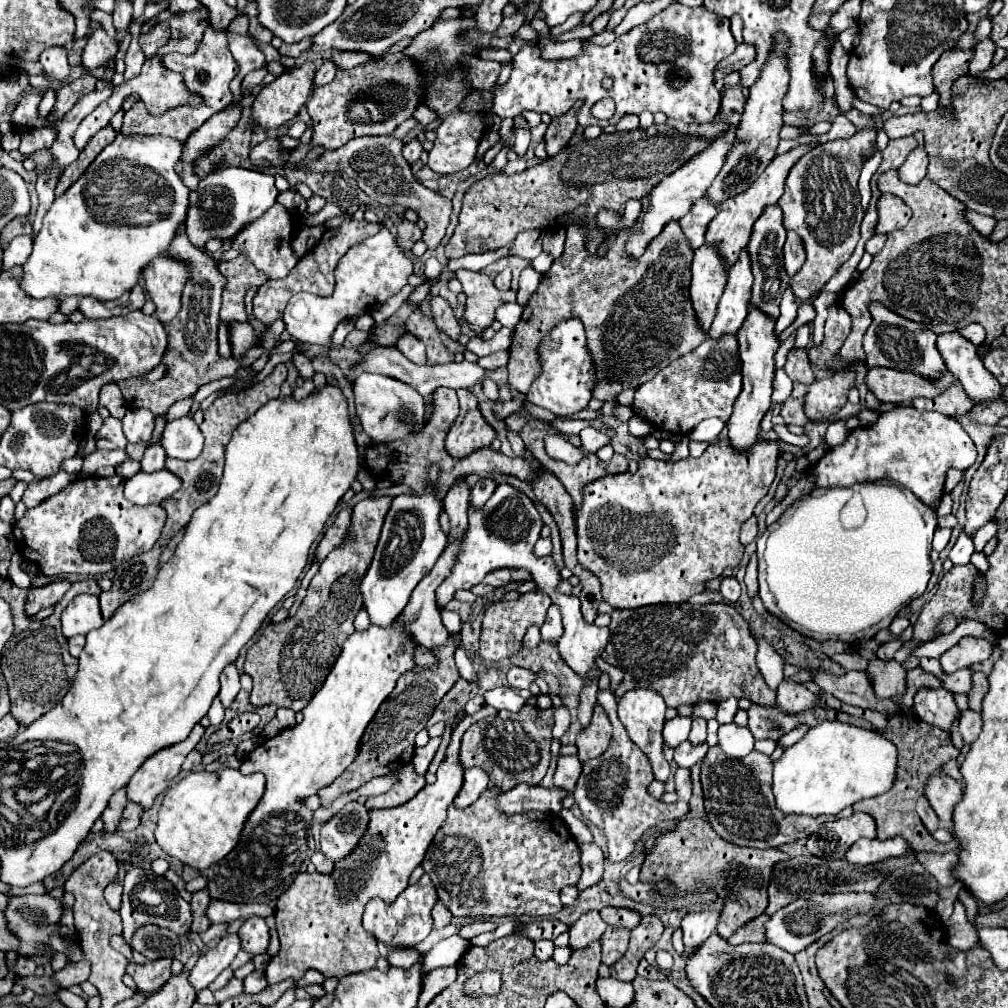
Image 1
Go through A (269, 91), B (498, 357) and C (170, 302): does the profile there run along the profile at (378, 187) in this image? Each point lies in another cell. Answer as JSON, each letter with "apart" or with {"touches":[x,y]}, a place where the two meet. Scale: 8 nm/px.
{"A":"apart","B":"apart","C":"apart"}

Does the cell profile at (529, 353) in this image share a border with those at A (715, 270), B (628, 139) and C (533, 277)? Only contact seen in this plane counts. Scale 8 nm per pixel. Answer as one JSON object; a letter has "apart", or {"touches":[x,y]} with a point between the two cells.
{"A":{"touches":[689,297]},"B":{"touches":[584,238]},"C":{"touches":[533,291]}}

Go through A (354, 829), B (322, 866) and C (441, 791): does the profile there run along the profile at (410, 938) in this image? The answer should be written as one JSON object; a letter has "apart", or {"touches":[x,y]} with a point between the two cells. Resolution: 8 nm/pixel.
{"A":"apart","B":"apart","C":{"touches":[368,903]}}

